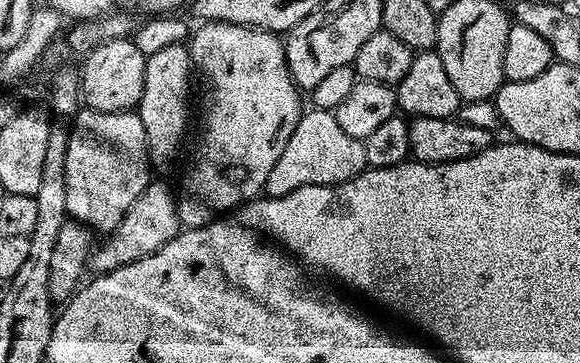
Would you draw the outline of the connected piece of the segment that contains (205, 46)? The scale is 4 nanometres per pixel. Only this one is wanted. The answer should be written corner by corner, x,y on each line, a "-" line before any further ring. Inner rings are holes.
227,22
202,23
198,28
201,29
192,33
187,47
194,69
205,79
205,97
201,100
201,145
181,180
181,192
179,188
176,193
177,213
185,228
210,224
218,216
258,199
267,174
271,174
279,154
283,154
283,146
287,146
287,138
291,138
291,130
303,115
302,93
285,64
285,45
278,33

